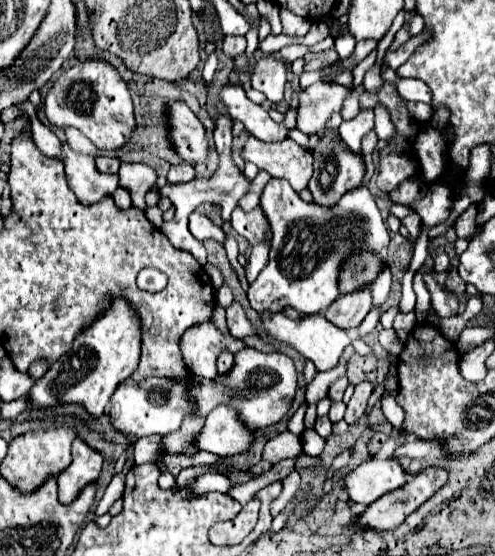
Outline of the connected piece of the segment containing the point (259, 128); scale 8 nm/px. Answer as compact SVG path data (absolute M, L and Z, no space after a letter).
M223 86L221 100L225 108L229 110L233 120L239 120L245 124L245 130L253 134L255 138L263 142L281 142L289 136L289 132L295 128L297 120L297 108L287 110L283 122L273 122L267 110L259 104L253 104L241 86Z

